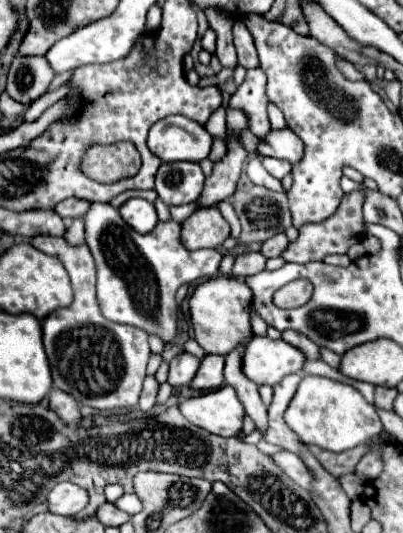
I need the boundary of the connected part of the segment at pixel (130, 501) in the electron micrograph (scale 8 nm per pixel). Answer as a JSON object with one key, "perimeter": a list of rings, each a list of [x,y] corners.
{"perimeter":[[[125,493],[115,501],[115,507],[119,507],[121,511],[125,511],[129,515],[135,515],[141,509],[141,501],[139,501],[139,497],[135,493]]]}

